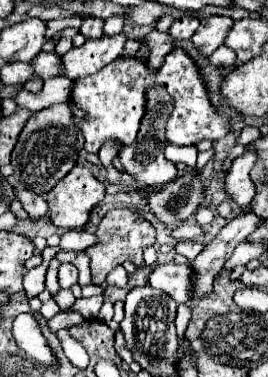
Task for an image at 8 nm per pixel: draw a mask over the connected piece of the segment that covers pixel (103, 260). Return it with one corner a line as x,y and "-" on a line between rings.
110,209
104,219
98,225
98,231
94,233
98,237
98,243
88,247
84,253
90,257
90,271
92,271
92,283
100,285
106,275
120,263
124,263
126,259
130,259
134,265
142,265
142,251
144,247
154,243
154,227
150,225
150,221
146,221
140,215
130,213
128,209

